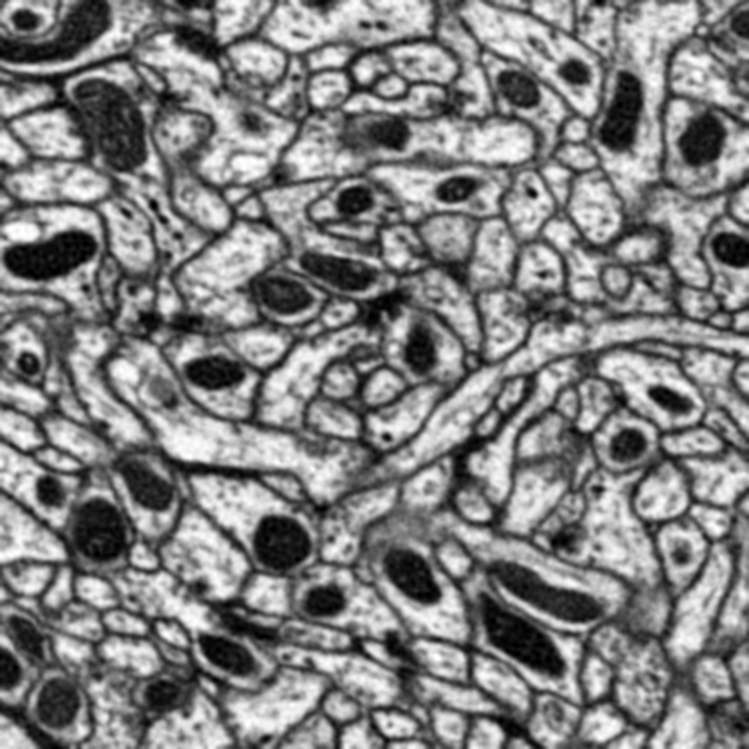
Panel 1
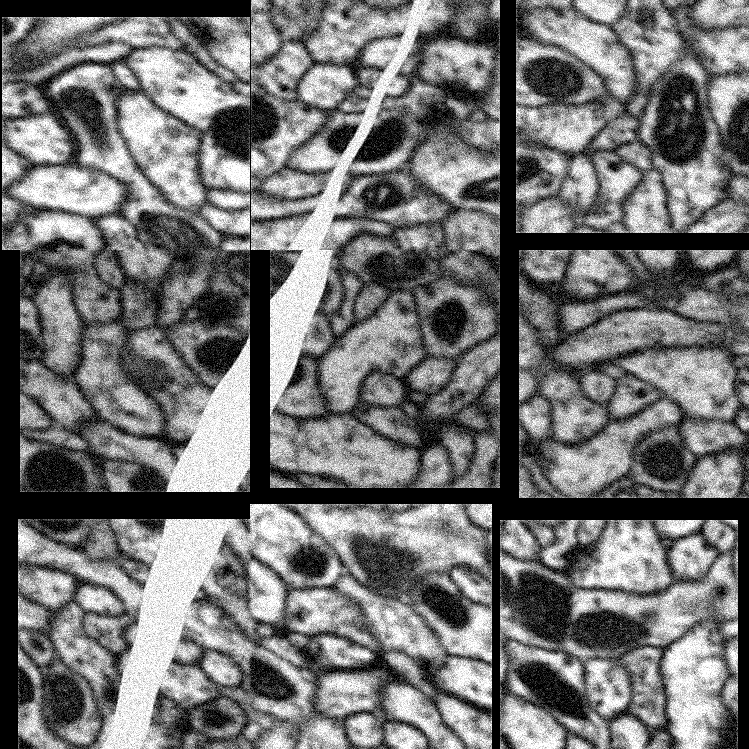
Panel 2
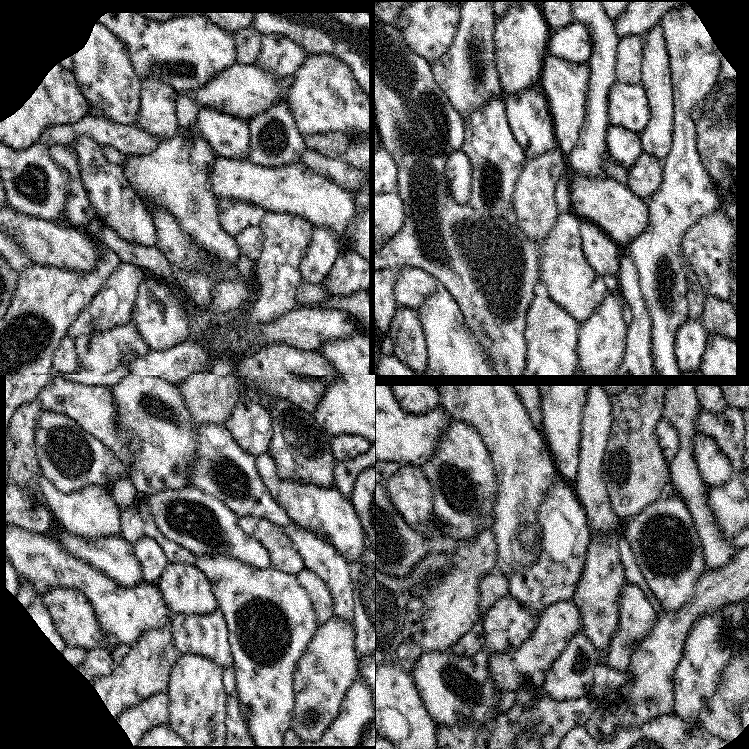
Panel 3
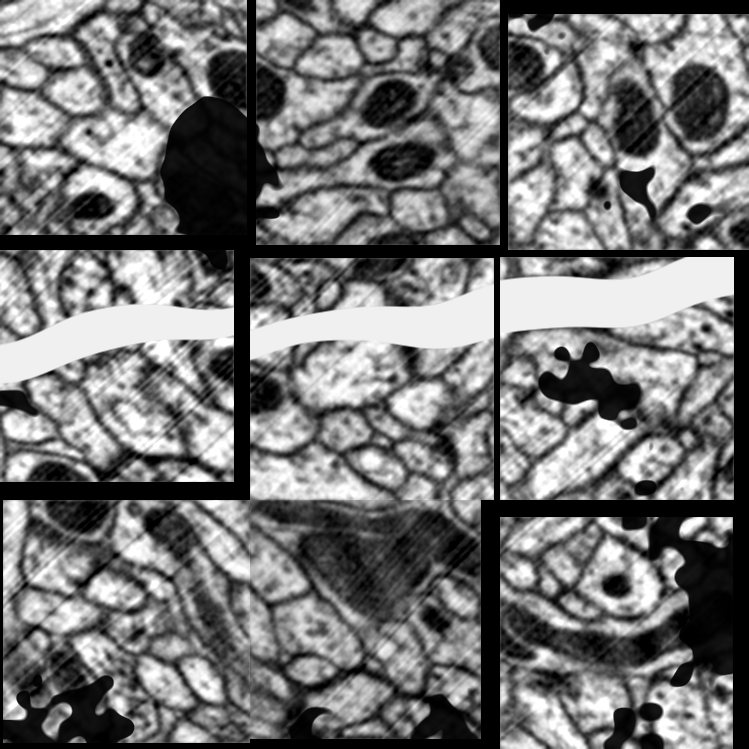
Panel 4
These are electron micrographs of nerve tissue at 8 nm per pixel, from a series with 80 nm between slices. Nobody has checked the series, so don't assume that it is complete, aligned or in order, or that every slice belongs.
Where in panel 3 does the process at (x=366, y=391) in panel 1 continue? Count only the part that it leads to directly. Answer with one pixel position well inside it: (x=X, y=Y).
(x=353, y=354)

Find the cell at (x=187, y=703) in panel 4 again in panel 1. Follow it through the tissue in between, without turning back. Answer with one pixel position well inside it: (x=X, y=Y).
(x=137, y=656)

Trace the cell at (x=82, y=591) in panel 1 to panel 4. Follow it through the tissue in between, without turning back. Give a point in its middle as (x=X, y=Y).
(x=107, y=589)

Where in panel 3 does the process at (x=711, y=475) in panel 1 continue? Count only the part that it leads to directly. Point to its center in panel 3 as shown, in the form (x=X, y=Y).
(x=185, y=52)

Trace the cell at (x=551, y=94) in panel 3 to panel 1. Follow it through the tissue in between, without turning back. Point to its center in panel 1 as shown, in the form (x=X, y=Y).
(x=452, y=729)

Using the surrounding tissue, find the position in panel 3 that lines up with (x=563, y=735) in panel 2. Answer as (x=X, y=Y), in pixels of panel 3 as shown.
(x=503, y=28)

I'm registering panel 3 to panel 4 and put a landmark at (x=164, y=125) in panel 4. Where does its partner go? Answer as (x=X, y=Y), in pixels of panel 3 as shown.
(x=348, y=661)

